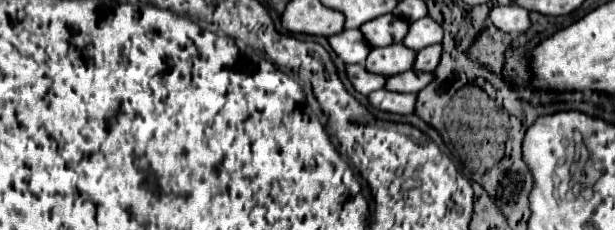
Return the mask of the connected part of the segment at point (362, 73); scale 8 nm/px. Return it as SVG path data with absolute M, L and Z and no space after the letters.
M352 64L352 66L346 68L346 72L348 72L348 78L352 80L354 88L360 94L364 94L364 96L368 96L370 92L386 86L386 76L382 76L382 74L370 74L362 64Z

